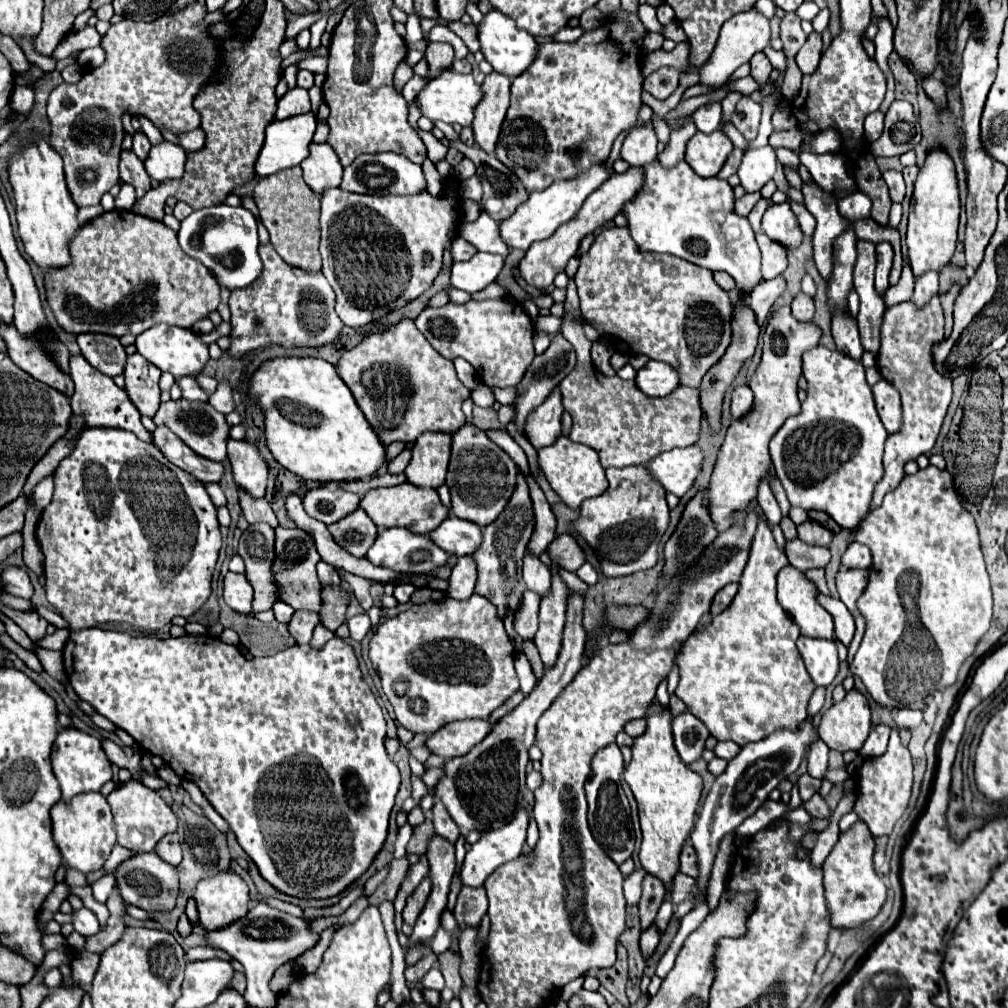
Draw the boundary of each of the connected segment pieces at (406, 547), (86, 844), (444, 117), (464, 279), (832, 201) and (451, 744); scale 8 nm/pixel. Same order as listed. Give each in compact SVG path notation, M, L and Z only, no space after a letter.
M390 528L390 530L378 532L366 558L376 566L384 566L384 568L390 568L394 572L426 574L426 572L440 568L446 562L448 554L442 552L442 548L438 548L436 544L432 544L432 540L428 540L428 536L418 536L414 532L408 532L406 528Z
M88 792L82 796L76 796L66 804L60 800L52 808L52 834L54 842L60 848L62 858L66 864L78 872L94 872L104 866L108 860L114 844L116 844L116 832L112 824L112 812L106 802L106 798L100 792Z
M448 70L420 90L412 104L432 122L470 126L480 98L480 84L474 82L472 74L454 74Z
M476 252L470 260L452 264L450 284L468 294L478 292L496 280L498 272L502 270L502 264L504 264L504 258L498 254Z
M804 184L802 194L804 194L806 208L818 222L812 240L814 262L818 272L826 280L826 272L830 272L830 244L834 242L834 236L838 236L838 232L842 232L842 228L846 228L846 224L850 222L838 214L836 196L822 192L816 184Z
M462 720L462 722L450 722L444 724L438 732L430 734L426 740L426 748L448 760L452 756L462 756L478 744L486 732L490 732L488 720Z

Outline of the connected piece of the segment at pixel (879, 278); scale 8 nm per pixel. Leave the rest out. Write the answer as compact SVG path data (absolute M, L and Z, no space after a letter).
M880 242L876 246L876 258L878 258L878 266L876 266L876 290L882 296L888 288L888 274L892 268L892 256L894 256L894 248L890 242Z

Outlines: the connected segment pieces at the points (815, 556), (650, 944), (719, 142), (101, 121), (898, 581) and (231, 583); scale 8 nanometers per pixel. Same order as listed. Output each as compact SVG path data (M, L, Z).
M798 538L792 542L786 542L786 556L794 568L800 572L812 570L812 568L824 568L830 562L830 550L820 546L810 546L800 542Z
M652 924L650 928L646 928L646 932L642 932L642 938L640 938L640 948L642 948L642 954L644 958L648 958L656 946L658 946L658 940L660 940L660 930L656 924Z
M716 130L712 134L696 132L686 144L684 160L698 176L704 176L704 178L716 176L724 166L728 154L732 152L732 148L734 144L722 130Z
M194 2L190 4L190 8L184 8L182 12L176 12L172 16L160 16L150 24L134 20L122 20L118 24L112 24L102 38L106 62L98 68L86 68L78 84L60 84L58 88L52 90L48 98L48 118L52 122L50 144L54 146L54 150L58 150L58 154L62 154L66 184L78 208L98 206L102 194L106 194L120 180L118 160L124 138L124 128L120 122L122 110L128 110L130 114L144 114L158 128L164 126L174 134L198 128L200 116L192 108L192 100L198 88L202 88L204 82L214 78L218 66L216 44L204 32L208 26L204 24L204 16L206 6Z
M928 466L904 476L856 530L854 540L870 548L874 562L868 586L856 602L866 620L866 632L850 672L862 678L870 696L884 708L924 708L926 696L954 684L960 666L990 628L992 592L974 518L960 504L952 476Z
M228 572L224 576L224 600L226 604L238 612L238 614L250 614L250 602L252 602L252 588L250 582L244 574L236 574L236 572Z

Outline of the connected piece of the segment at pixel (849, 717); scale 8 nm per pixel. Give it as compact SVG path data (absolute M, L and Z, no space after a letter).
M852 688L842 702L834 702L830 710L824 712L818 734L832 750L860 750L868 738L870 726L868 698Z

